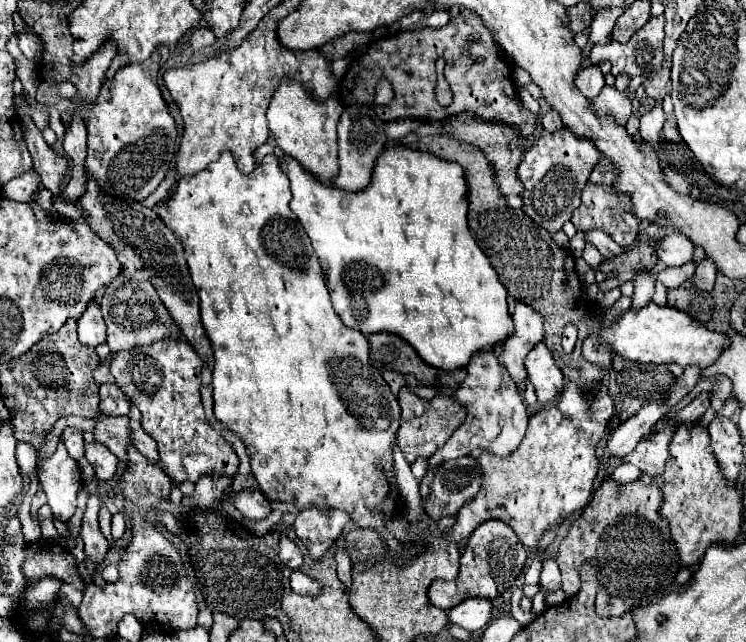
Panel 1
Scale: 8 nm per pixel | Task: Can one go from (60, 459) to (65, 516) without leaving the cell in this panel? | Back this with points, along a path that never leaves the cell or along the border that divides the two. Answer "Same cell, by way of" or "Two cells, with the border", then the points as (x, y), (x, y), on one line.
Same cell, by way of (46, 478)

